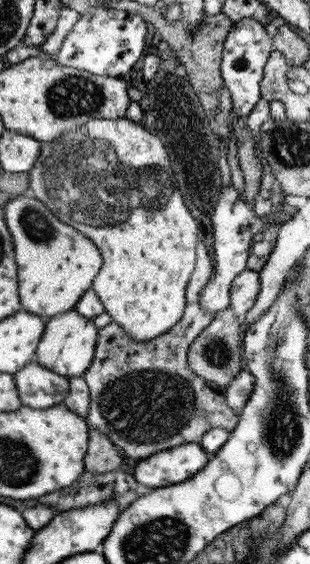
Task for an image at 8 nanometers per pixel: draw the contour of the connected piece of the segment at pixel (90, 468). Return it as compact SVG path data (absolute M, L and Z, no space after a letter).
M90 430L89 454L85 458L85 471L106 474L121 466L123 461L117 445L114 445L100 430Z

